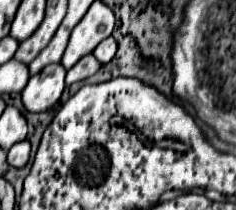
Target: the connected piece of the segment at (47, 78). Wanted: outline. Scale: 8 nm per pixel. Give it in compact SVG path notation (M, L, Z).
M55 63L45 67L41 73L29 79L29 85L23 89L23 105L29 113L41 113L51 109L65 87L65 69L63 65Z

